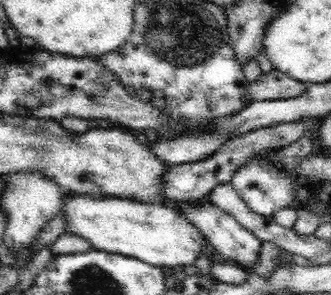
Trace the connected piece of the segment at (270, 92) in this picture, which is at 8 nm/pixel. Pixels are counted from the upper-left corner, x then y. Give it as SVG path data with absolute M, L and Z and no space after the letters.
M277 70L262 74L259 80L250 82L247 88L247 105L253 102L297 98L305 92L305 84L289 78Z

